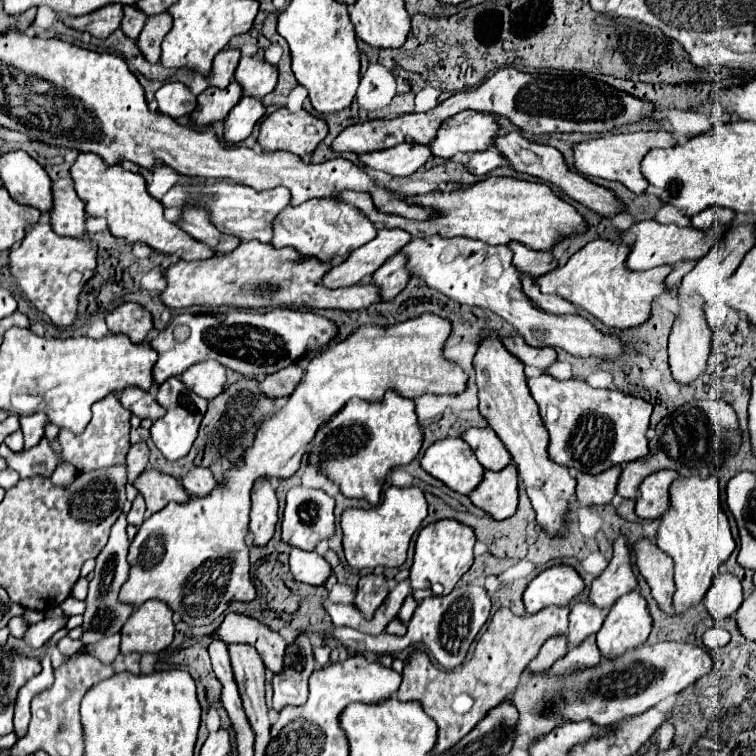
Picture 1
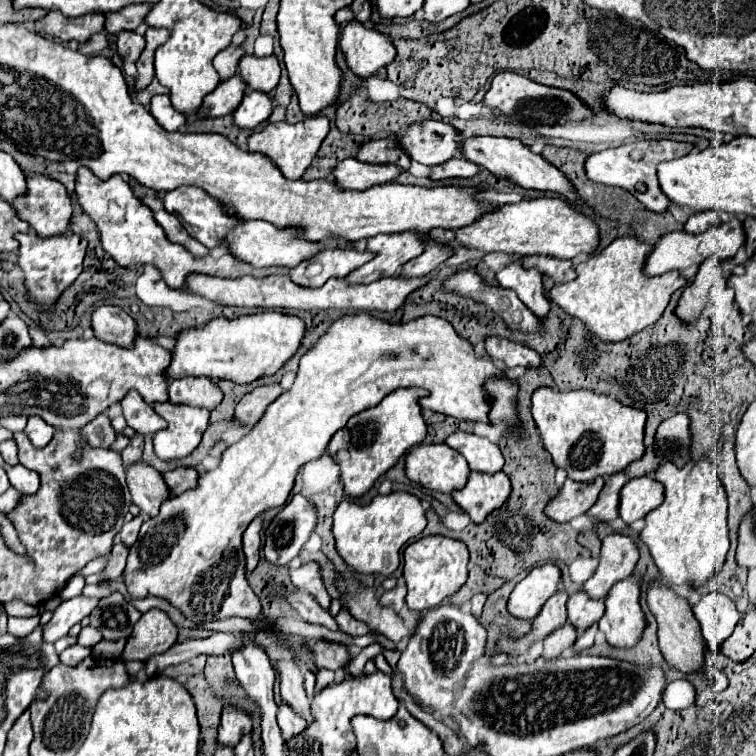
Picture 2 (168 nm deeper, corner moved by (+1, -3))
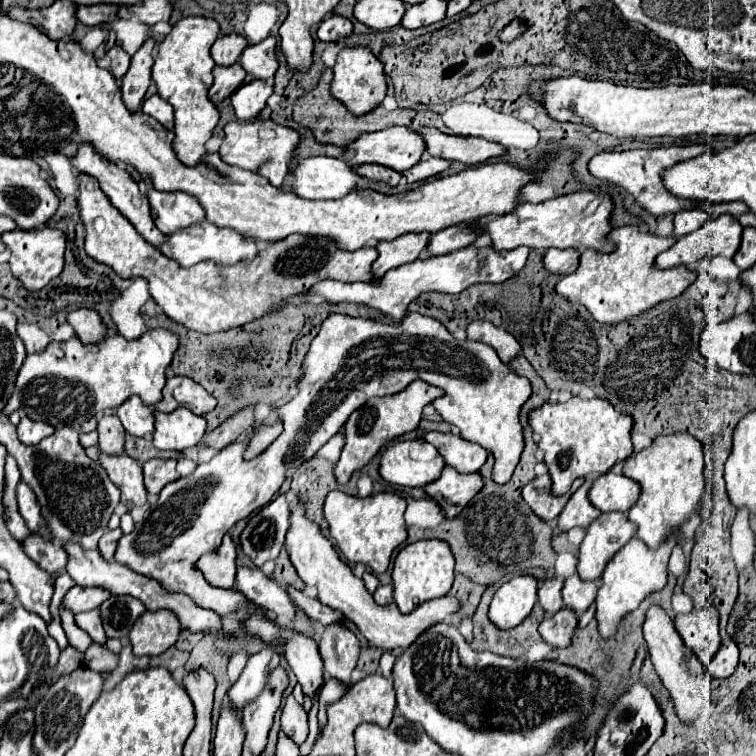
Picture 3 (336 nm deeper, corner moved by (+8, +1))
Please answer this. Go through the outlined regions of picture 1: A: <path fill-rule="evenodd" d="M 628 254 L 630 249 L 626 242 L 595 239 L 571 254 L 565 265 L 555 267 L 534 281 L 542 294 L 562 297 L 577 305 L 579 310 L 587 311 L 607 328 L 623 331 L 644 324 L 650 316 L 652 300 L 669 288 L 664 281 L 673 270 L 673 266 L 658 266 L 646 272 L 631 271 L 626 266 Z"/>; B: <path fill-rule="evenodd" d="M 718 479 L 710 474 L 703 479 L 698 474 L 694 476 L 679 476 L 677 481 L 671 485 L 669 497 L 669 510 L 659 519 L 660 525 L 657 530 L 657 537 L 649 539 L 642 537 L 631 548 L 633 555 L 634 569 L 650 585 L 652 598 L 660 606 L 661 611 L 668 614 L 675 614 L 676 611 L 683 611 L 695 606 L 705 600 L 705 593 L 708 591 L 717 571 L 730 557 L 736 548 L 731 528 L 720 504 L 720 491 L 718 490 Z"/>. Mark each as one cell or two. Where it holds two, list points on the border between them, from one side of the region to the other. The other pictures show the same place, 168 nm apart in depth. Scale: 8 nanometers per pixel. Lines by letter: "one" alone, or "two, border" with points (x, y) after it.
A: one
B: two, border (654, 540), (672, 560), (674, 591), (671, 605), (676, 610)

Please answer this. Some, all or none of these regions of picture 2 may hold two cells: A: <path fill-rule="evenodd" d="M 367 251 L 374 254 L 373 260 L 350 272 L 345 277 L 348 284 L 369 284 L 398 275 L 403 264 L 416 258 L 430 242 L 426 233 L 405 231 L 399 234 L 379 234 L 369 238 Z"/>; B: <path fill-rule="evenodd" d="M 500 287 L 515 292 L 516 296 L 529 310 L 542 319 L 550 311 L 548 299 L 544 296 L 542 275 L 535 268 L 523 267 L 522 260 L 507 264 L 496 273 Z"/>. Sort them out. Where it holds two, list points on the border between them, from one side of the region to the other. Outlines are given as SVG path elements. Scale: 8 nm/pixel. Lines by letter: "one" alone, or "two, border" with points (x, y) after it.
A: one
B: one

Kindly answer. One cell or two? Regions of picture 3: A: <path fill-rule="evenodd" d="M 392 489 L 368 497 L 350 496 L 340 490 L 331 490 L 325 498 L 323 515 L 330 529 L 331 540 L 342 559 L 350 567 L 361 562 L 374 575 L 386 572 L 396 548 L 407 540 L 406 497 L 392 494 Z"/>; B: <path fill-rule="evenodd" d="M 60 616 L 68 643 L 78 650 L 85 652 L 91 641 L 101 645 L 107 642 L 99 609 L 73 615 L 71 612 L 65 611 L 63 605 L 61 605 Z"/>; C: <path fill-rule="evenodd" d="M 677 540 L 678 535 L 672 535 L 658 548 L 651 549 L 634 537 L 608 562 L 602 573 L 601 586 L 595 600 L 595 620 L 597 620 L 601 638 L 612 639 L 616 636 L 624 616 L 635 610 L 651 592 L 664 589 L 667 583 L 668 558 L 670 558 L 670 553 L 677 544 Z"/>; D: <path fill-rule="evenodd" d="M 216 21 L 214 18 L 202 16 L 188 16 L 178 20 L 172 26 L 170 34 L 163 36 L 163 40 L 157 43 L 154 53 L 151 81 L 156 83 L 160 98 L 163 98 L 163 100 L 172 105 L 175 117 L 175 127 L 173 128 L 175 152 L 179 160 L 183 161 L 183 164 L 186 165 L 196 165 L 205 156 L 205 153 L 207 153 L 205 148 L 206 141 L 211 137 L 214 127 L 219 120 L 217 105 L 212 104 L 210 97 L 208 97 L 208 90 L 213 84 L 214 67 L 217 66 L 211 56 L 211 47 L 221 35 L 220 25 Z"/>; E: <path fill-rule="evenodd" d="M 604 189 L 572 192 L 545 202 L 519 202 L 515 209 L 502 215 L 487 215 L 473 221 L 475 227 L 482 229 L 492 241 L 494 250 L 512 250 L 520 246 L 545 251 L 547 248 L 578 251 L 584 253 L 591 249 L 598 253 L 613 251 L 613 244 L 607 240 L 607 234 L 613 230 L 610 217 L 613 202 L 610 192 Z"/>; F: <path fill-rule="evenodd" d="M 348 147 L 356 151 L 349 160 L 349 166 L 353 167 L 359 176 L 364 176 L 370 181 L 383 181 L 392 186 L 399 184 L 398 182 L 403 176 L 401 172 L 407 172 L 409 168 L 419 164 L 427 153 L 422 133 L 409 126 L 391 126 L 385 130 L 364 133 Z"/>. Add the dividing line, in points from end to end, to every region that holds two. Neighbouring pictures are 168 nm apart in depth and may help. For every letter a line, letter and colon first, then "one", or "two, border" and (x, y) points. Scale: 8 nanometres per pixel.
A: one
B: two, border (74, 615), (75, 621), (88, 634), (91, 640)
C: one
D: one
E: one
F: two, border (353, 167), (364, 162), (375, 162), (392, 167), (400, 172)

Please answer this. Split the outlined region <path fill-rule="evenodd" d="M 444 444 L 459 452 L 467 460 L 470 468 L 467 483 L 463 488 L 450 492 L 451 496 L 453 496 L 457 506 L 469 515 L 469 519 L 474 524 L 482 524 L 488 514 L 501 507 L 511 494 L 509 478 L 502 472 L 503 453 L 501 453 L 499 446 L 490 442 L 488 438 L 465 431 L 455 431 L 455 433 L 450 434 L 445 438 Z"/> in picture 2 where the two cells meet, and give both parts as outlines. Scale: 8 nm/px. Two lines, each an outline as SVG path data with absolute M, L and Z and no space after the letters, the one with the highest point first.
M455 431L445 438L444 444L454 448L467 460L470 471L495 474L502 471L504 456L497 444L476 434Z
M470 471L463 488L450 493L474 524L482 524L489 513L508 500L511 484L502 471L495 474Z

